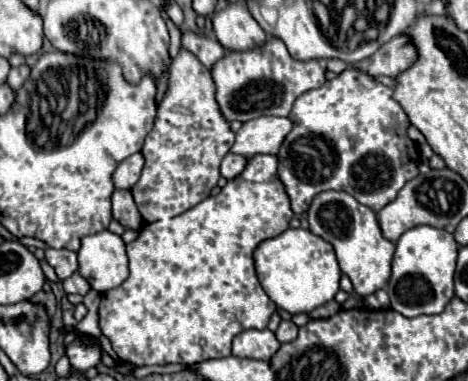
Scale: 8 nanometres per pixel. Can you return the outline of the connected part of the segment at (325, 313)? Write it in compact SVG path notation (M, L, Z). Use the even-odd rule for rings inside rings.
M335 300L327 303L326 305L320 306L314 309L310 314L310 318L313 320L317 319L325 319L333 316L337 312L341 310L340 304L338 304Z

